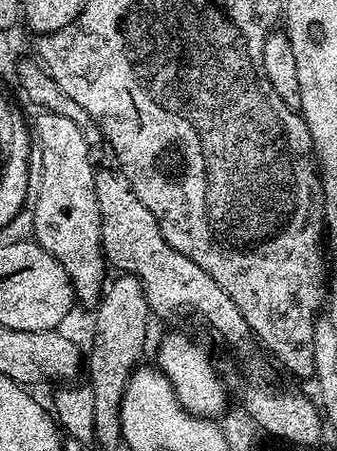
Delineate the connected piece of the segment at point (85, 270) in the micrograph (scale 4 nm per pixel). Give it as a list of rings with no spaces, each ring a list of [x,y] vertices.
[[[47,112],[37,113],[36,118],[36,130],[34,126],[34,142],[38,147],[38,185],[34,190],[34,201],[30,206],[30,214],[32,210],[32,230],[34,235],[34,241],[45,249],[46,252],[58,260],[58,264],[65,269],[65,272],[69,276],[69,280],[72,282],[73,292],[75,294],[75,301],[81,306],[89,306],[89,308],[95,307],[100,301],[101,294],[106,289],[106,277],[104,278],[104,270],[106,271],[106,259],[104,257],[104,245],[100,242],[102,240],[102,228],[100,227],[100,209],[98,208],[98,196],[94,192],[94,172],[92,171],[92,161],[88,155],[88,145],[86,144],[86,136],[82,132],[82,128],[78,124],[74,124],[74,120],[66,120],[66,116],[58,116],[57,114],[50,114]]]

